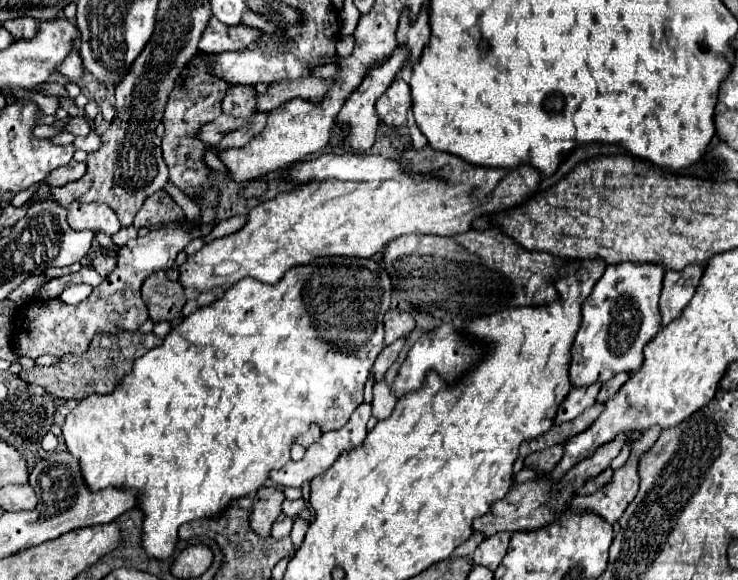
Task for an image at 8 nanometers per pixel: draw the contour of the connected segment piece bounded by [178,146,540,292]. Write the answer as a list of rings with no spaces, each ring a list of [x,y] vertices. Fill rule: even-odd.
[[[426,146],[424,150],[404,150],[398,158],[400,162],[408,164],[414,172],[432,174],[438,178],[446,178],[450,186],[414,186],[404,188],[398,182],[374,182],[374,184],[362,184],[362,182],[338,182],[338,180],[314,180],[310,184],[296,186],[290,192],[278,194],[274,200],[268,200],[248,212],[248,222],[242,230],[226,236],[216,238],[208,244],[204,244],[202,250],[188,256],[188,260],[178,268],[180,270],[180,284],[184,288],[192,288],[198,292],[210,292],[214,288],[232,288],[244,278],[256,278],[264,284],[276,284],[282,280],[282,276],[302,264],[310,264],[316,258],[322,256],[350,256],[350,258],[370,258],[376,252],[380,252],[390,240],[404,236],[404,234],[438,234],[438,236],[454,236],[468,232],[472,228],[472,222],[480,216],[488,216],[494,212],[504,212],[516,204],[522,204],[526,198],[536,194],[540,184],[540,174],[532,166],[520,166],[520,168],[482,168],[472,166],[464,162],[462,158],[440,154]]]

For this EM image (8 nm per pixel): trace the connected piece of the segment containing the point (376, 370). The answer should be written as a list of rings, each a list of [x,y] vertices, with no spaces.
[[[398,340],[398,344],[390,344],[378,354],[378,358],[376,358],[376,362],[374,362],[372,370],[370,370],[370,374],[374,376],[376,382],[384,380],[384,374],[392,366],[392,362],[398,358],[398,352],[402,350],[402,344],[404,344],[404,340]]]

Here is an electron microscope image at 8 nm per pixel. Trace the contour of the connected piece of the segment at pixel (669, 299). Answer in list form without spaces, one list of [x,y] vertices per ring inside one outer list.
[[[688,266],[682,272],[668,270],[664,276],[664,288],[660,296],[660,314],[662,314],[662,326],[668,326],[674,322],[682,310],[692,300],[696,286],[702,278],[702,266]]]

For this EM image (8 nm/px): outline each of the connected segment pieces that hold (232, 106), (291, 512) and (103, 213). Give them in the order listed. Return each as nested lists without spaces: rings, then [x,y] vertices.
[[[234,84],[228,88],[224,100],[222,100],[222,110],[232,116],[242,116],[246,118],[256,106],[256,88],[248,84]]]
[[[300,498],[300,500],[292,500],[292,502],[290,502],[290,500],[286,500],[286,502],[282,504],[282,508],[284,508],[284,514],[286,514],[286,516],[290,516],[290,518],[294,518],[294,520],[296,520],[296,518],[298,518],[298,514],[306,508],[306,502],[304,502],[302,498]]]
[[[70,204],[68,224],[74,230],[92,230],[114,236],[120,230],[120,220],[112,208],[102,204]]]

